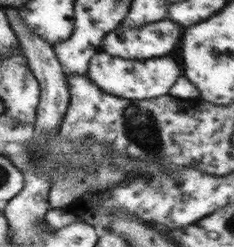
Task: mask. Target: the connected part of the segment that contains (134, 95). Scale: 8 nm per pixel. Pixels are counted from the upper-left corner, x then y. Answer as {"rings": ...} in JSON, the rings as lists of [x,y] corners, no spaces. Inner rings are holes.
{"rings":[[[103,50],[101,53],[92,56],[88,71],[85,73],[85,76],[90,78],[90,81],[98,89],[102,89],[104,93],[132,101],[142,101],[168,95],[181,75],[180,64],[172,58],[168,58],[168,56],[148,60],[126,60],[110,56]]]}

